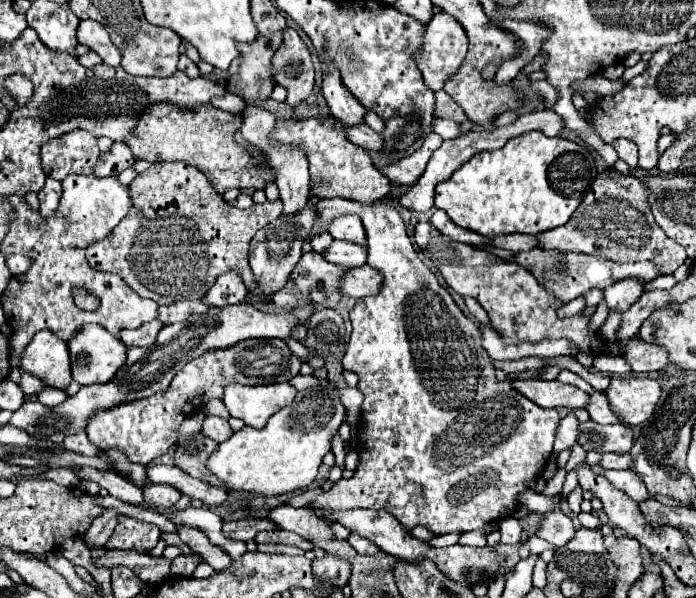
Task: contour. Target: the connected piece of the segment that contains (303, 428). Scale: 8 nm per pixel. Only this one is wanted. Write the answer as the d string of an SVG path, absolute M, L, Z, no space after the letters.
M330 386L306 388L296 394L296 398L290 406L276 412L262 430L244 426L240 432L234 432L234 436L228 438L226 442L222 442L218 446L218 452L210 456L208 468L222 482L226 482L228 490L246 490L256 496L258 494L278 496L278 494L286 494L286 492L294 492L294 490L304 490L308 484L314 482L314 478L318 474L318 466L322 464L322 458L332 450L330 440L336 436L344 418L346 418L346 408L344 408L336 388L330 388Z

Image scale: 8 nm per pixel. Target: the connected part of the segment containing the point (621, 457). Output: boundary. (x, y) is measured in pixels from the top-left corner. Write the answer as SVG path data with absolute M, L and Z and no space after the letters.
M604 454L602 456L602 468L612 468L612 470L628 470L632 466L632 454Z

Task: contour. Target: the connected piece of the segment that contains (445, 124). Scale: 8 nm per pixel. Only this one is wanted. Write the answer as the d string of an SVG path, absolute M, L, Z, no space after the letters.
M434 120L432 130L436 134L440 134L444 140L454 140L454 138L460 138L464 134L464 130L460 128L460 124L456 124L452 120Z

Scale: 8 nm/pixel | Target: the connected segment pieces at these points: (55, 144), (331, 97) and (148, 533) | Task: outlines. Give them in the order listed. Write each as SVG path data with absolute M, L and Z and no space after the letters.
M84 130L64 134L42 146L42 170L54 180L62 180L72 172L92 174L98 158L98 142Z
M328 62L328 70L324 72L322 82L322 96L326 98L326 104L334 118L342 120L344 124L358 124L364 120L366 108L350 94L350 90L342 84L338 66Z
M130 516L118 518L118 526L112 532L112 538L106 542L106 550L138 550L148 552L152 550L160 540L160 530L154 524L146 524L140 520L134 520Z

